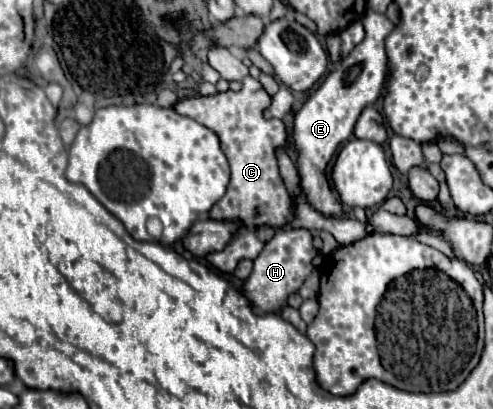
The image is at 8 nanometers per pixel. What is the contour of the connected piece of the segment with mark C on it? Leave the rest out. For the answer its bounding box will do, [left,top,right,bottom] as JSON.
[174,77,296,229]

